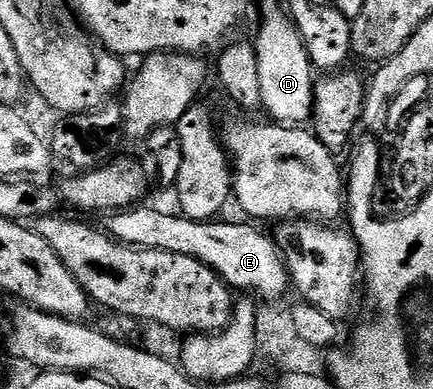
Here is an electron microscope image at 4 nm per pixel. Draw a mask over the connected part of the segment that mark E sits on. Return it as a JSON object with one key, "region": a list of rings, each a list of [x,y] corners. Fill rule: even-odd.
{"region":[[[140,204],[133,208],[113,213],[107,229],[112,237],[134,247],[166,249],[196,257],[197,260],[213,269],[229,287],[254,290],[266,298],[278,298],[289,290],[291,279],[286,261],[273,237],[260,232],[253,223],[194,221],[181,214],[168,214]]]}

